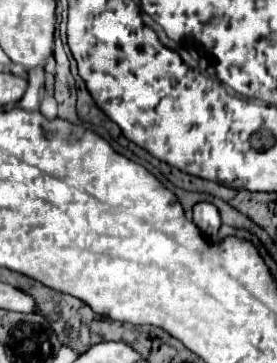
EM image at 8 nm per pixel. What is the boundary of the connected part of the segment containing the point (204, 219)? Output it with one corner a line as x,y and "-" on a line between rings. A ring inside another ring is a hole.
212,203
194,205
194,223
206,241
214,241
214,233
218,233
222,225
218,209

